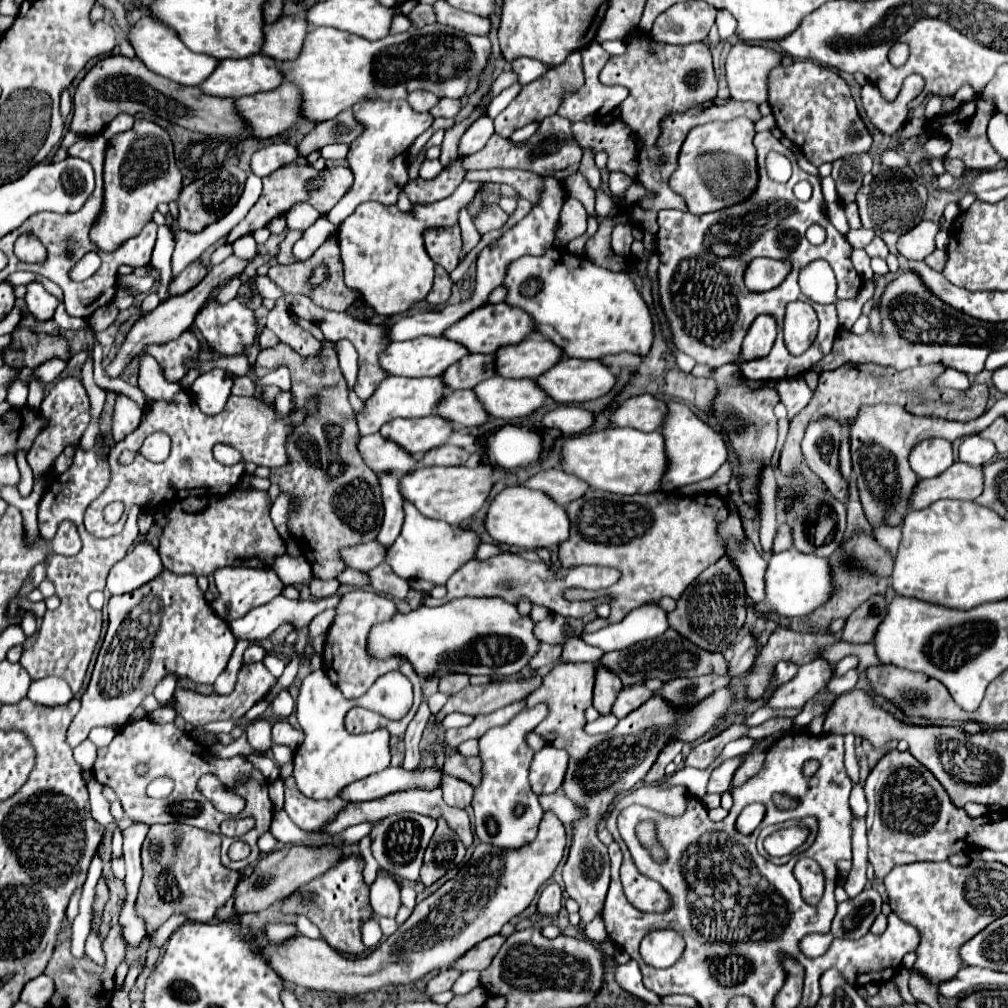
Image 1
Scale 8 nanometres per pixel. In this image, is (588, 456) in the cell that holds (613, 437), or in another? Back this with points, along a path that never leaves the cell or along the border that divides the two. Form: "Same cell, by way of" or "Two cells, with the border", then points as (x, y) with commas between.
Same cell, by way of (604, 453)

